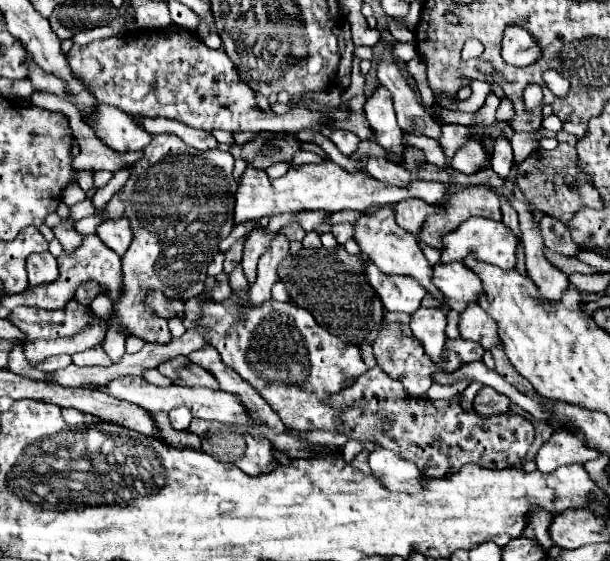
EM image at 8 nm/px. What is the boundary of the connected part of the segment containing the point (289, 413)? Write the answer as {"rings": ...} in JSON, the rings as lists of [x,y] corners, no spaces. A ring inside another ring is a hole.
{"rings":[[[246,291],[232,293],[232,297],[222,303],[208,301],[202,309],[200,327],[210,329],[210,345],[220,353],[224,365],[234,369],[244,381],[248,381],[260,393],[260,397],[268,401],[268,405],[280,415],[286,427],[300,431],[322,429],[328,433],[338,433],[338,425],[334,423],[344,421],[344,411],[332,409],[328,405],[328,399],[344,389],[344,381],[356,381],[362,373],[368,371],[356,345],[332,337],[316,323],[308,309],[302,309],[294,303],[268,299],[262,307],[248,307]]]}

